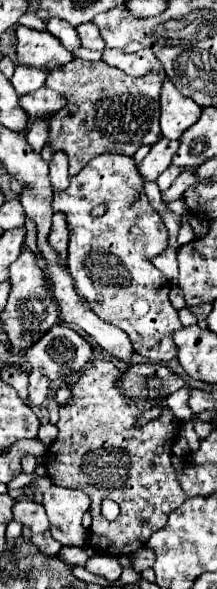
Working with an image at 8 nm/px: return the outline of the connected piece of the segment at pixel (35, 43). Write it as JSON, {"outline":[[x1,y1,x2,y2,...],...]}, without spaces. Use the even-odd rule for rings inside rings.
{"outline":[[18,26,16,38,18,38,16,44,18,64,54,70,72,60,72,54,64,46,60,46,60,40,56,36,50,36,46,30,38,32,32,28]]}

